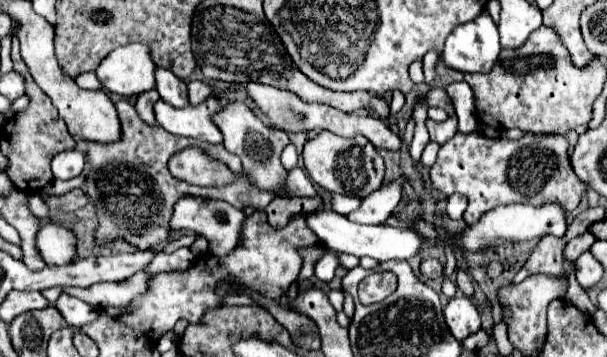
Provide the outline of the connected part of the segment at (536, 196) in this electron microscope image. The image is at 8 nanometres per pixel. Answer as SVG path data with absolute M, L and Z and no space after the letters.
M479 131L457 133L439 149L437 163L429 171L433 189L443 195L465 195L469 205L465 221L477 221L487 209L507 203L563 201L567 211L573 211L587 185L575 175L569 159L569 141L563 135L525 133L519 139L489 139Z

